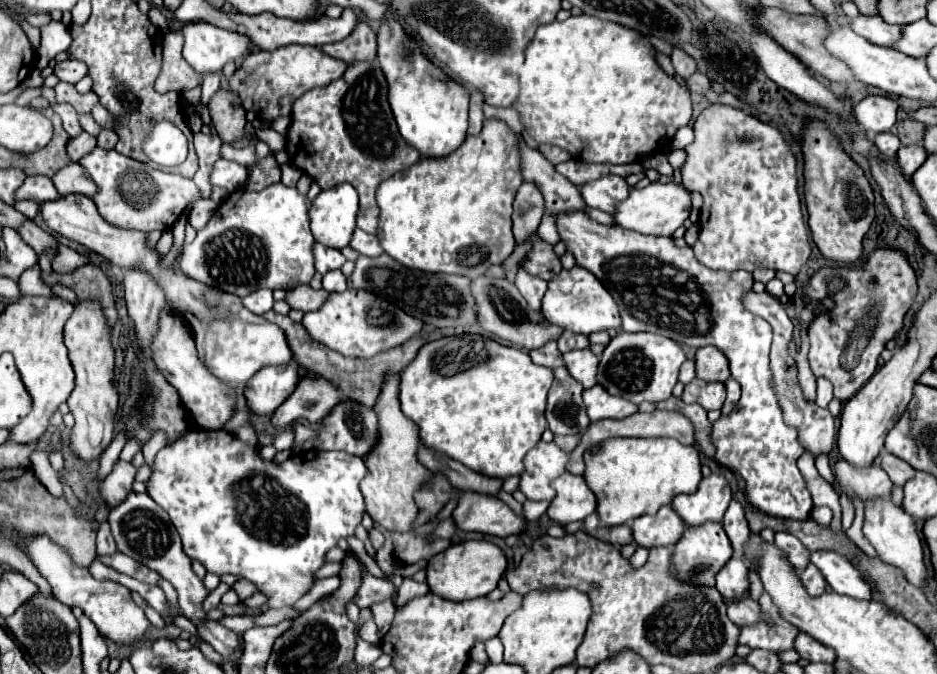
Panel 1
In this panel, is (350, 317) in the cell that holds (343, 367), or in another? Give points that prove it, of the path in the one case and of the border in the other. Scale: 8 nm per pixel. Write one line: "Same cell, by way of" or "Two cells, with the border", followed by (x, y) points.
Two cells, with the border (302, 323), (314, 340), (327, 346), (330, 350), (350, 358), (373, 358), (386, 350), (394, 349), (402, 344)

